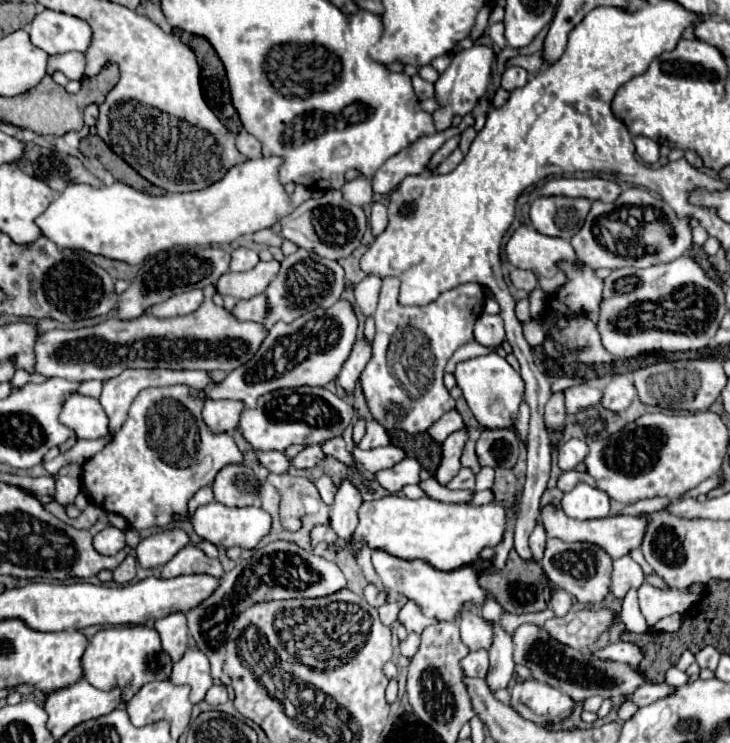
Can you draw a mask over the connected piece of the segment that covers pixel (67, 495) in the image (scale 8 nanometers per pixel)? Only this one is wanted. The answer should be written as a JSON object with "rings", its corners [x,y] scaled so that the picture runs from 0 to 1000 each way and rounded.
{"rings":[[[79,641],[77,643],[77,676],[82,676],[85,681],[90,681],[93,676],[99,676],[107,662],[110,662],[110,649],[107,643],[93,643],[93,641]]]}

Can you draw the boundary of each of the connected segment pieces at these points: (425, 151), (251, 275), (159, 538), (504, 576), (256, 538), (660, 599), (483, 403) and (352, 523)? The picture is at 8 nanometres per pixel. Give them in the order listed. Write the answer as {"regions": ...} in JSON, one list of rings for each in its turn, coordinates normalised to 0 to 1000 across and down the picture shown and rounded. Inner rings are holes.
{"regions":[[[[640,153],[633,159],[630,170],[619,170],[608,178],[597,178],[592,183],[581,183],[575,186],[570,194],[564,194],[564,199],[556,199],[553,205],[532,213],[518,231],[510,240],[510,256],[515,261],[534,261],[556,237],[573,237],[581,234],[592,207],[622,180],[636,178],[641,170],[649,167],[649,156]]],[[[370,350],[370,353],[353,353],[340,366],[310,366],[299,377],[299,393],[304,398],[321,398],[326,404],[348,401],[364,393],[367,382],[373,380],[381,363],[384,363],[384,353]]],[[[249,711],[222,713],[197,724],[186,735],[186,751],[195,764],[219,764],[258,729],[258,719]]],[[[704,740],[699,743],[693,764],[688,770],[682,770],[682,773],[658,773],[655,783],[663,794],[668,794],[679,802],[679,808],[685,810],[685,816],[693,824],[701,824],[701,826],[740,824],[745,818],[751,818],[751,810],[753,810],[753,781],[748,781],[748,773],[745,773],[742,762],[737,756],[715,754]]],[[[299,676],[274,681],[260,700],[263,700],[266,713],[271,716],[274,724],[279,724],[279,727],[285,727],[285,729],[290,729],[296,735],[307,735],[307,738],[329,735],[334,740],[348,740],[353,735],[353,729],[370,716],[370,708],[373,708],[370,692],[364,686],[359,686],[356,681],[312,684],[312,681],[299,678]]],[[[879,786],[874,791],[877,824],[896,843],[904,832],[926,824],[940,824],[953,813],[953,799],[942,794],[901,794],[893,786]]],[[[682,476],[655,479],[625,493],[625,514],[636,528],[636,536],[663,576],[693,576],[707,568],[710,546],[718,536],[718,511],[715,506]]],[[[471,646],[463,654],[463,665],[458,670],[458,678],[452,681],[452,708],[463,724],[466,732],[477,735],[479,724],[488,713],[488,689],[496,678],[496,668],[490,654]]]]}

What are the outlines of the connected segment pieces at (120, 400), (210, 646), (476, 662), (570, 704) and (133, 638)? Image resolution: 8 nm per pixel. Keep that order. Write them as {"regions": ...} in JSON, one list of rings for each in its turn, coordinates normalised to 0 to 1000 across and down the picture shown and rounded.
{"regions":[[[[170,498],[164,506],[156,506],[151,511],[142,514],[142,525],[137,533],[137,544],[142,546],[142,555],[151,565],[151,581],[162,581],[173,565],[175,549],[181,544],[181,538],[189,533],[189,528],[195,528],[197,522],[205,520],[236,520],[236,517],[255,517],[260,522],[282,522],[288,517],[285,511],[285,501],[241,501],[241,498]]],[[[370,729],[351,738],[340,754],[329,754],[318,770],[310,770],[301,778],[299,794],[285,808],[279,808],[279,813],[255,824],[258,845],[268,861],[268,869],[288,886],[290,913],[299,915],[304,910],[312,851],[318,851],[318,840],[323,829],[334,824],[334,818],[345,816],[351,808],[441,805],[468,791],[474,791],[474,778],[458,756],[422,743],[403,729]]],[[[652,875],[644,878],[636,888],[633,888],[633,902],[638,910],[655,910],[655,913],[666,913],[668,907],[668,878],[666,875]]],[[[723,913],[699,926],[699,950],[715,966],[748,977],[773,972],[784,961],[789,945],[770,929]]],[[[156,843],[129,853],[115,883],[115,913],[137,929],[164,926],[164,942],[173,948],[200,918],[230,915],[236,904],[236,888],[222,875],[219,853],[203,843]]]]}

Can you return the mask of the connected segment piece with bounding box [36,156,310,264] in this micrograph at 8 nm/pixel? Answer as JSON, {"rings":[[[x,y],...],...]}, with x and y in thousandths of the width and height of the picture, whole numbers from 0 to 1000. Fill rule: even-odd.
{"rings":[[[384,210],[334,215],[285,253],[222,264],[205,264],[167,245],[142,253],[96,248],[49,293],[49,304],[79,334],[118,336],[173,355],[195,355],[203,345],[238,331],[318,328],[334,315],[373,307],[400,280],[425,266],[425,256],[416,250],[408,250],[400,261],[389,256],[389,248],[381,242],[386,218]]]}

